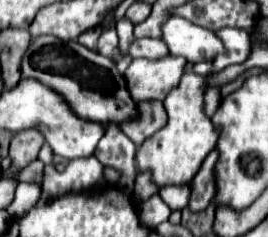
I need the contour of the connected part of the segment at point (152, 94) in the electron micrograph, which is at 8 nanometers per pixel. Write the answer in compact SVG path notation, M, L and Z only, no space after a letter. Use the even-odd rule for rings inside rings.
M165 55L159 61L133 59L125 71L129 93L135 101L165 99L167 93L177 87L187 59L177 55Z

